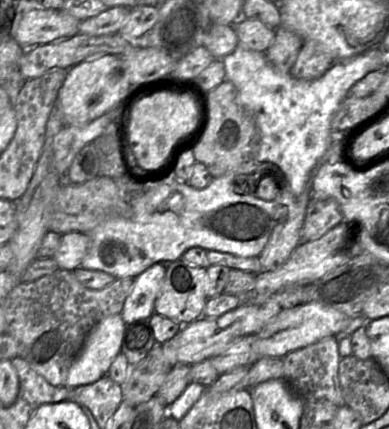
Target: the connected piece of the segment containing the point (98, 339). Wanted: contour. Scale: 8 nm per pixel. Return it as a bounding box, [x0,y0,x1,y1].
[65,314,125,389]

